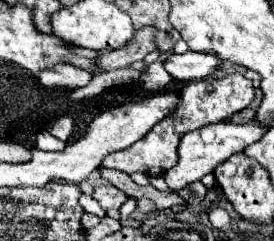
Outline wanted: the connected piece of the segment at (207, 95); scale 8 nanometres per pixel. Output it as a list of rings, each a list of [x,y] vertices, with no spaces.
[[[234,73],[234,75],[228,75],[224,79],[202,79],[202,81],[188,83],[180,91],[180,99],[182,99],[182,105],[176,107],[172,111],[172,115],[164,117],[144,139],[136,141],[128,149],[110,153],[102,161],[100,169],[116,169],[116,171],[122,171],[126,175],[132,175],[136,171],[140,171],[144,175],[164,175],[178,161],[178,143],[180,143],[184,133],[200,129],[200,127],[210,125],[210,123],[226,121],[228,117],[232,117],[240,109],[246,109],[254,99],[254,87],[252,87],[252,81],[248,81],[244,75]]]

